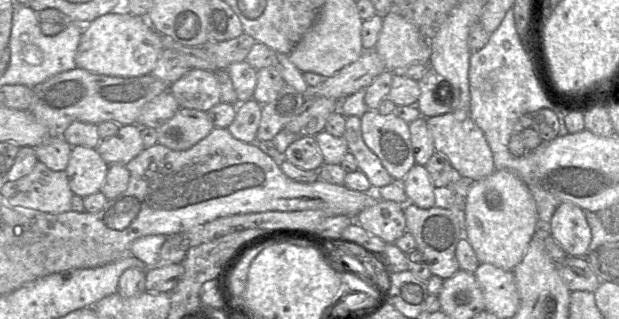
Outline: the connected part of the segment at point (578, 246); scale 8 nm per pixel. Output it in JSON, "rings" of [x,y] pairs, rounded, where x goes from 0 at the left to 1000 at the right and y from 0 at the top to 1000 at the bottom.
{"rings":[[[908,633],[898,652],[885,724],[916,799],[947,806],[955,759],[955,721],[945,661],[932,643]]]}

